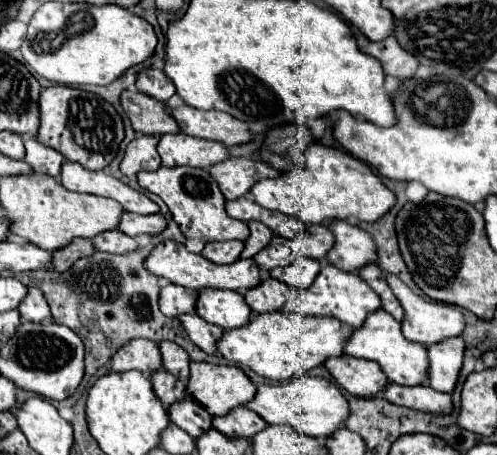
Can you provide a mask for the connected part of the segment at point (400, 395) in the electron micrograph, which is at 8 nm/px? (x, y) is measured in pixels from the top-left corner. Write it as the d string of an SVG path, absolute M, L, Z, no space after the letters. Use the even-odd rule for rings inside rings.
M389 383L383 391L383 397L395 405L409 407L421 413L431 415L449 415L453 411L453 399L447 393L439 393L427 385L419 387L403 387Z

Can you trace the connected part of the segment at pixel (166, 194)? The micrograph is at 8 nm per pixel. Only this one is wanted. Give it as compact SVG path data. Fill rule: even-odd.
M159 167L157 171L141 171L137 175L139 185L159 195L165 205L169 207L173 219L181 227L183 235L187 239L203 239L203 241L227 241L227 239L239 239L247 241L249 227L243 221L231 219L225 213L225 197L217 185L217 181L209 175L207 169L195 169L195 167Z

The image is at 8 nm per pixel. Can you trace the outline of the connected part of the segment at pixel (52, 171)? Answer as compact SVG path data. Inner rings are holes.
M27 139L25 149L27 149L25 161L37 173L51 175L51 177L57 177L61 173L61 165L65 163L65 157L59 151L45 147L45 145L39 145L39 141L35 141L35 139Z

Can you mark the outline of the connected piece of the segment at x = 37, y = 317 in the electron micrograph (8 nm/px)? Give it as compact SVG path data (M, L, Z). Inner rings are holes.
M33 287L27 291L27 295L23 297L23 301L17 307L19 315L23 321L33 321L33 323L41 323L41 321L51 321L51 313L49 313L49 305L43 297L43 293Z

